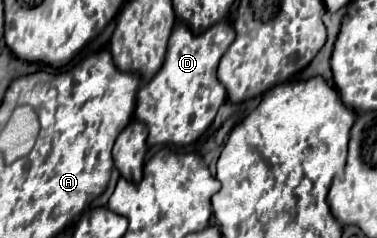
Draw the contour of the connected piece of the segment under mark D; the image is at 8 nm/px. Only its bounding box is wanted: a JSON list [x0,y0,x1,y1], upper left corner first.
[136,20,236,146]

